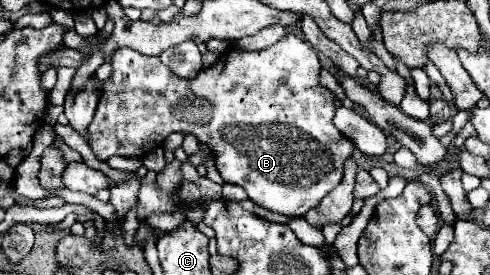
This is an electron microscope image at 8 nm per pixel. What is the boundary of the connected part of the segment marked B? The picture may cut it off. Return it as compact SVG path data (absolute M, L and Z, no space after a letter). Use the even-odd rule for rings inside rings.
M288 32L274 46L258 52L228 48L216 64L200 70L192 80L178 78L158 56L144 56L132 48L120 48L112 56L112 78L104 82L102 98L88 126L88 144L96 158L104 162L110 156L144 158L168 134L190 132L214 150L214 164L224 182L242 186L250 200L266 210L304 216L342 182L344 162L354 152L354 144L332 124L334 112L334 94L320 86L318 52L294 32Z

